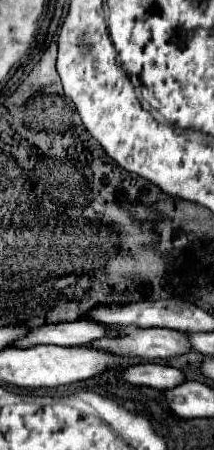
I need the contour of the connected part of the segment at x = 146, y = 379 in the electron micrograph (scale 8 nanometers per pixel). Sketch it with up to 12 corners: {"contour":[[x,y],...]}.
{"contour":[[131,365],[123,373],[133,385],[173,389],[185,383],[177,367]]}

